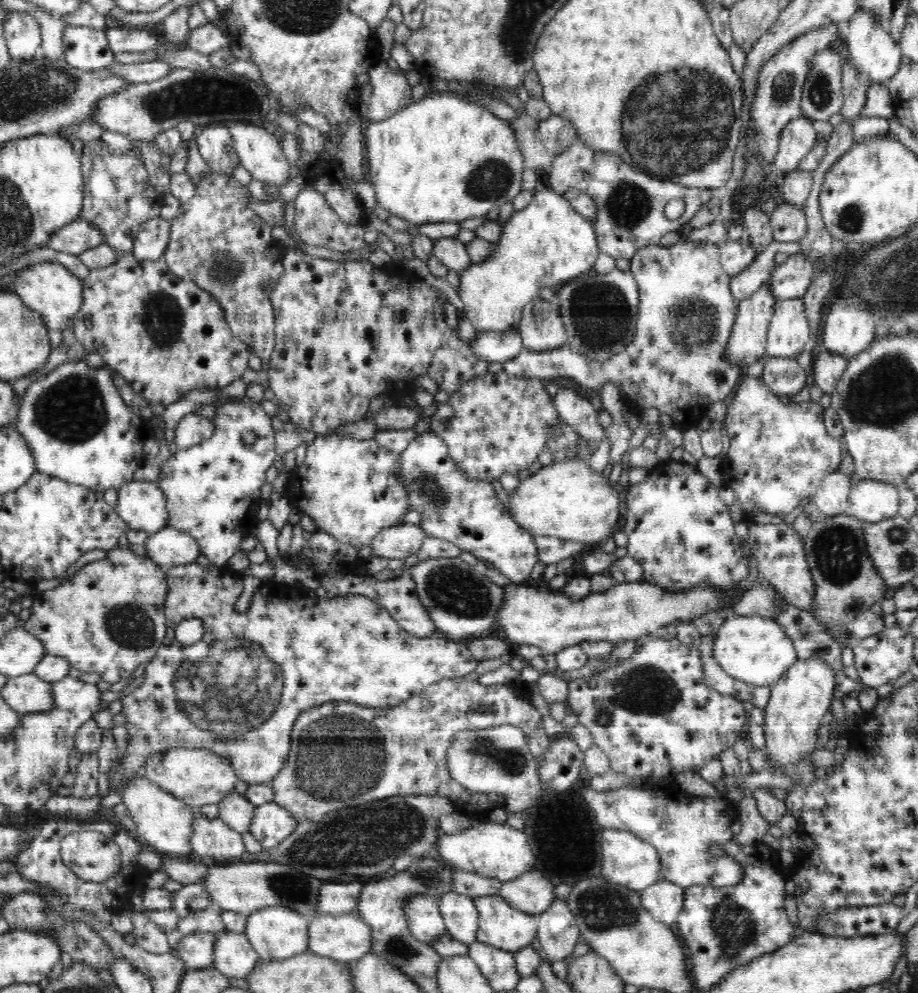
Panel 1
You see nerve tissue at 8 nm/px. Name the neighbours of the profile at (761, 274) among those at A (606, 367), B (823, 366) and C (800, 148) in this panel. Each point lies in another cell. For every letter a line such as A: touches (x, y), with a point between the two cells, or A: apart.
A: touches (731, 292)
B: apart
C: apart

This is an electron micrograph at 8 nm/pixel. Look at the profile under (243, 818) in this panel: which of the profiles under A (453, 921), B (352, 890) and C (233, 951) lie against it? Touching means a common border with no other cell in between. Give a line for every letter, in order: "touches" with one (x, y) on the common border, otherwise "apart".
A: apart
B: apart
C: apart

